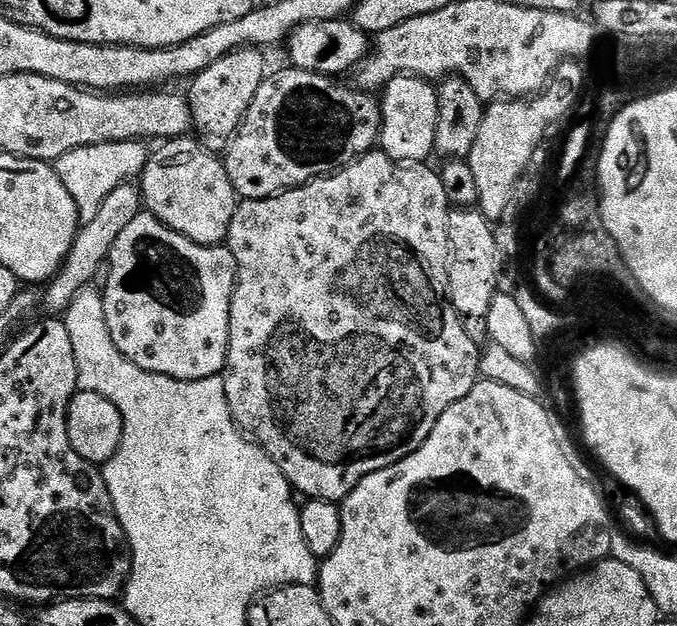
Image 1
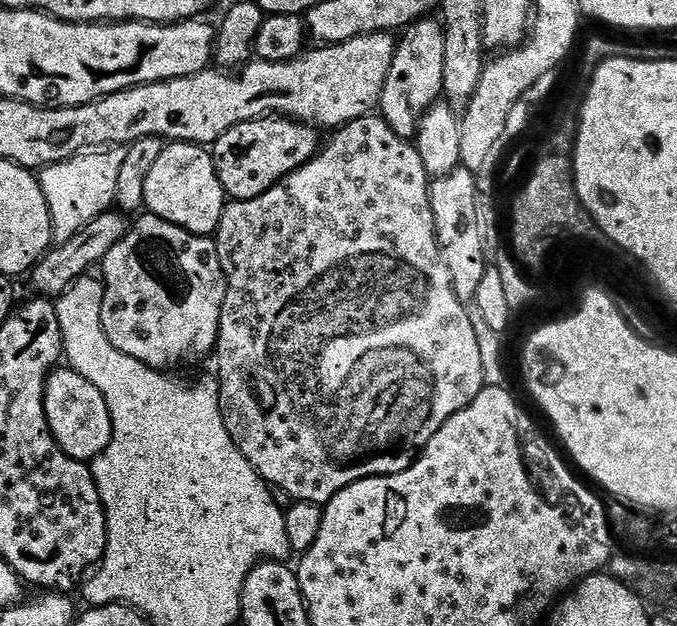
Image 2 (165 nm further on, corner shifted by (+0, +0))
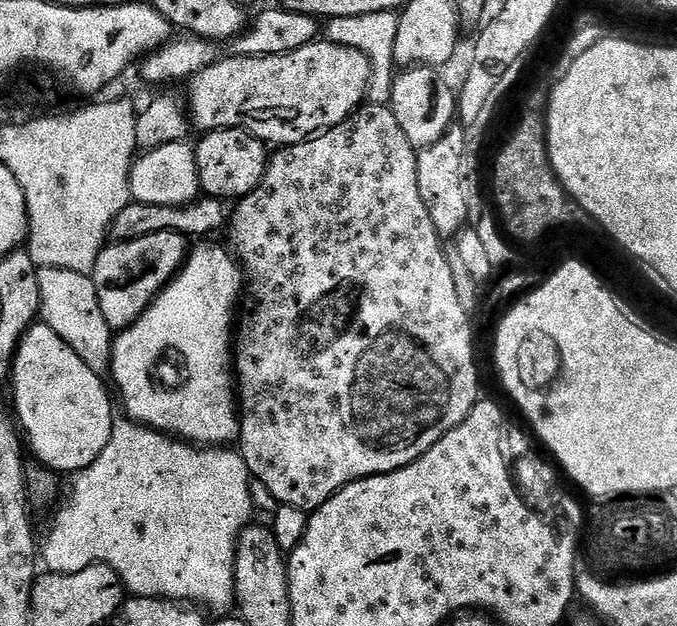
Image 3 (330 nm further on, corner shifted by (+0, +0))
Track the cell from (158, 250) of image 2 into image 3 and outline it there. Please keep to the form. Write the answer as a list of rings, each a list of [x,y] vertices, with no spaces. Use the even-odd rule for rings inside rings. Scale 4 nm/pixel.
[[[177,232],[150,234],[146,238],[121,240],[105,246],[90,275],[94,290],[98,290],[98,306],[102,306],[108,325],[113,330],[130,327],[179,272],[189,251],[189,241]]]

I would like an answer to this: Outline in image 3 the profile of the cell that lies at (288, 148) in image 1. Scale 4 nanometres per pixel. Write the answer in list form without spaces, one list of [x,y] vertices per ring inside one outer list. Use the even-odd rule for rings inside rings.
[[[220,128],[216,132],[205,132],[199,138],[201,140],[195,141],[194,147],[198,162],[200,191],[205,197],[225,202],[236,202],[241,196],[250,195],[260,185],[270,159],[270,152],[264,141],[248,132],[243,132],[241,128]]]

